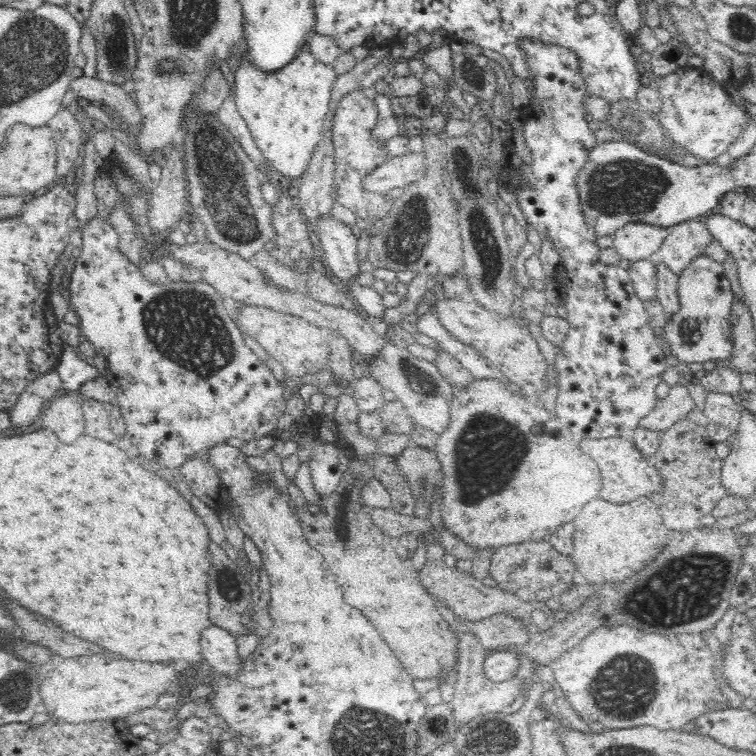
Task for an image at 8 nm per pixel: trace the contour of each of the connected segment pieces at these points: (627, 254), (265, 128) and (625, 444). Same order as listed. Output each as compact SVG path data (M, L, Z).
M631 223L614 232L611 248L627 265L631 261L655 258L668 234L668 229Z
M304 48L276 74L263 74L247 59L235 74L236 104L253 141L273 172L300 180L313 150L323 137L330 112L330 90L337 75L332 65L320 64Z
M624 437L616 438L585 438L580 442L582 451L589 455L599 465L602 475L602 492L600 496L610 502L632 502L642 496L652 496L652 494L662 494L664 492L664 478L660 474L660 469L652 464L648 456L644 456L642 451L635 444Z

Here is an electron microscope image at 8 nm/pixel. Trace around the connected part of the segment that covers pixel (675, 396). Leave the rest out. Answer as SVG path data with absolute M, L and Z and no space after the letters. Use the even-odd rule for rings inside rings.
M684 382L673 386L668 395L656 402L656 408L642 418L640 427L648 427L658 431L666 430L666 426L672 426L677 421L686 418L684 412L680 412L682 400L693 400Z

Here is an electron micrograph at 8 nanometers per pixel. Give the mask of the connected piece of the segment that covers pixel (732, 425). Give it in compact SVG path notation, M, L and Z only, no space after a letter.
M722 392L707 393L707 401L702 412L709 422L727 427L734 432L739 425L739 406L733 395Z

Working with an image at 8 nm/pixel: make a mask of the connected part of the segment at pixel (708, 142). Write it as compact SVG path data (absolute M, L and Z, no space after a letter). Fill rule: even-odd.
M680 67L666 76L654 78L654 83L662 97L656 119L674 144L679 144L692 156L714 161L717 156L727 152L728 147L740 136L746 122L745 114L730 102L725 85L712 80L703 69Z

